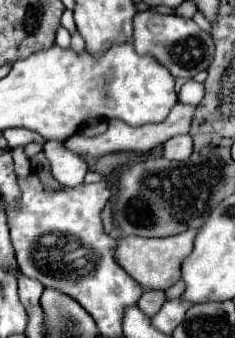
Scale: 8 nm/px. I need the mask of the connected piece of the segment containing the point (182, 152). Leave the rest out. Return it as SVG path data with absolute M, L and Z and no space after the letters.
M177 135L163 143L163 157L183 161L193 153L193 141L189 135Z

